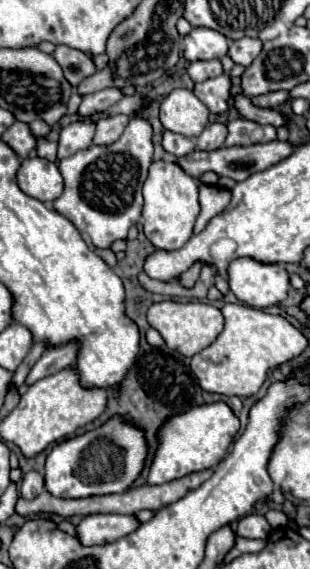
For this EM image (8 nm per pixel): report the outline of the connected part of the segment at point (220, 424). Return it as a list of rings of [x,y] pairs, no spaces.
[[[224,402],[204,404],[198,406],[196,410],[178,414],[176,418],[168,418],[164,428],[160,430],[160,448],[150,466],[148,484],[164,484],[182,478],[186,474],[218,466],[224,460],[238,430],[240,430],[240,420]]]

